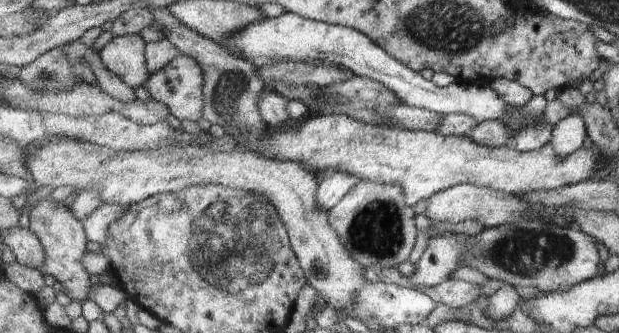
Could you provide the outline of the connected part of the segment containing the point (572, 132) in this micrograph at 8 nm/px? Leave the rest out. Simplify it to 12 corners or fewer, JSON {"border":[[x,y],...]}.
{"border":[[577,113],[556,123],[549,142],[558,158],[577,151],[587,137]]}

